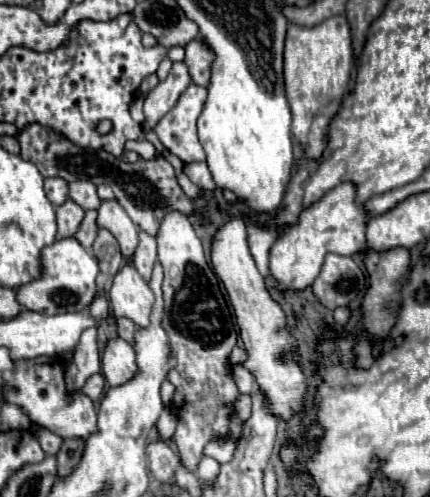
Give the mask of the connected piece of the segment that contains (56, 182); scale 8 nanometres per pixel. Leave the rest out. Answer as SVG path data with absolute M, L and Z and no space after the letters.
M60 177L46 179L44 187L46 187L46 195L54 207L60 207L68 199L68 183L64 179L60 179Z

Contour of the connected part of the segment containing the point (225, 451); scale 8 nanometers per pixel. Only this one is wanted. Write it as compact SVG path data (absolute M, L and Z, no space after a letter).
M222 439L222 441L212 441L204 453L208 457L214 457L218 463L228 463L232 457L234 457L234 449L236 449L236 443L234 441L228 441L228 439Z

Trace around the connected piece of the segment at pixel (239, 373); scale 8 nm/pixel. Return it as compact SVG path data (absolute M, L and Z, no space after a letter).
M234 365L234 379L236 379L236 385L242 393L248 393L252 387L254 387L254 377L250 375L250 371L246 371L242 365Z

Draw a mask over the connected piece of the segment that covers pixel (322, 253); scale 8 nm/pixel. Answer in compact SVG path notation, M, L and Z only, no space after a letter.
M342 181L310 207L302 209L298 223L272 245L270 275L276 279L280 289L306 289L318 277L328 253L354 255L366 249L364 233L368 219L370 213L366 211L364 203L356 203L356 185L352 181Z

